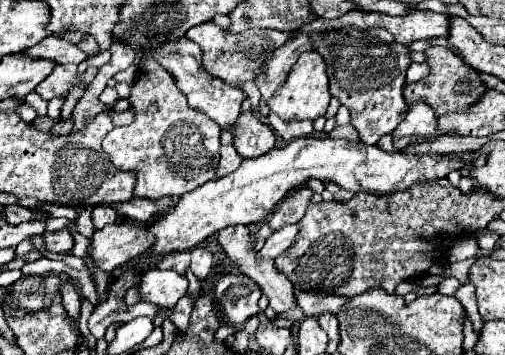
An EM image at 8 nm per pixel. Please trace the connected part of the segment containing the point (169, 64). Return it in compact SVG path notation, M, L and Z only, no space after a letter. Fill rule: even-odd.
M187 39L171 41L171 43L165 43L165 45L157 45L153 49L143 49L141 57L143 59L145 57L155 57L169 73L173 73L179 89L189 97L189 105L193 105L193 109L207 113L213 121L217 121L221 125L221 129L231 129L233 127L233 123L239 117L239 109L241 109L241 103L243 103L245 95L243 95L241 89L237 89L233 85L227 85L225 81L209 75L203 69L201 49L199 49L197 43L187 41Z

